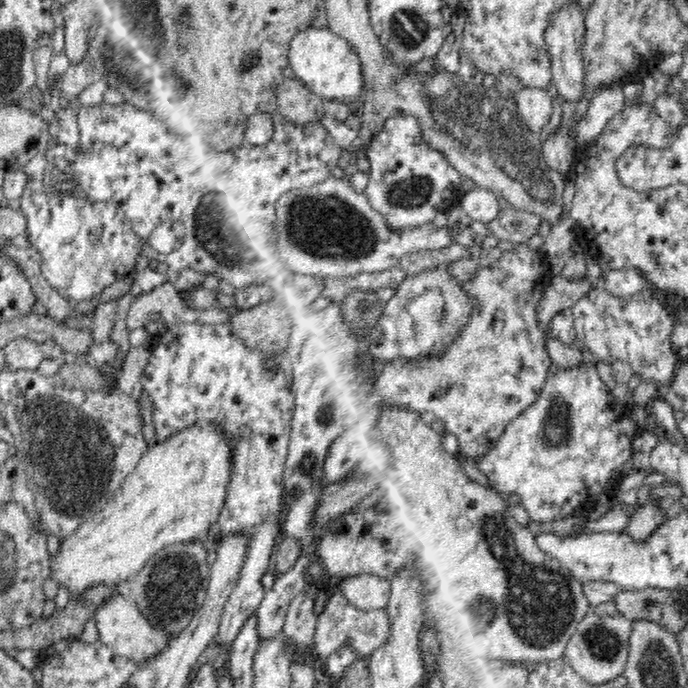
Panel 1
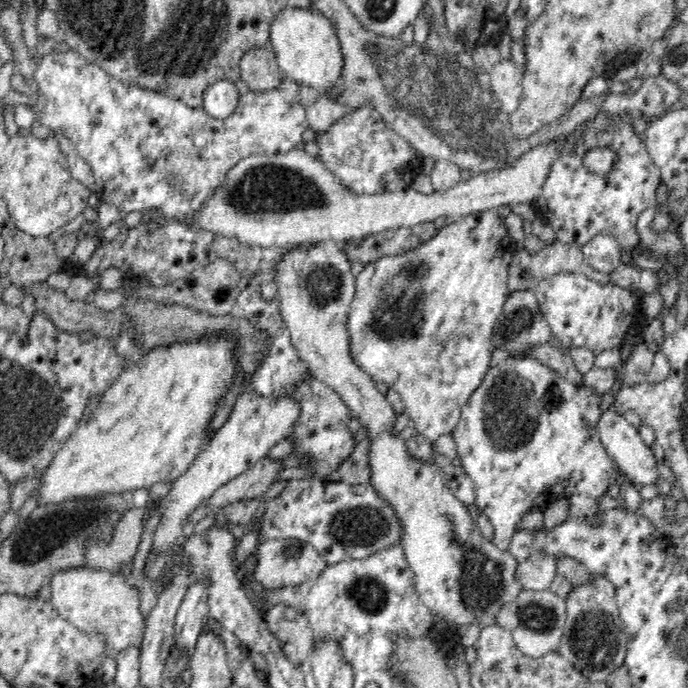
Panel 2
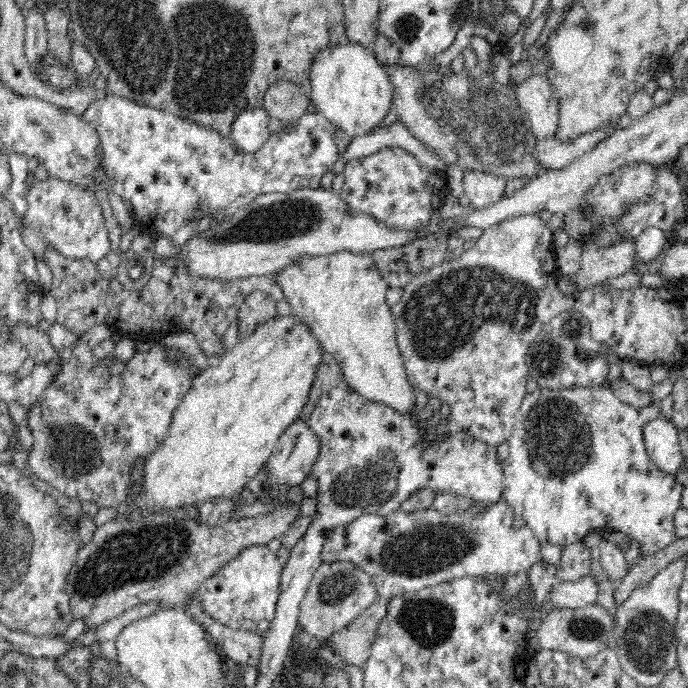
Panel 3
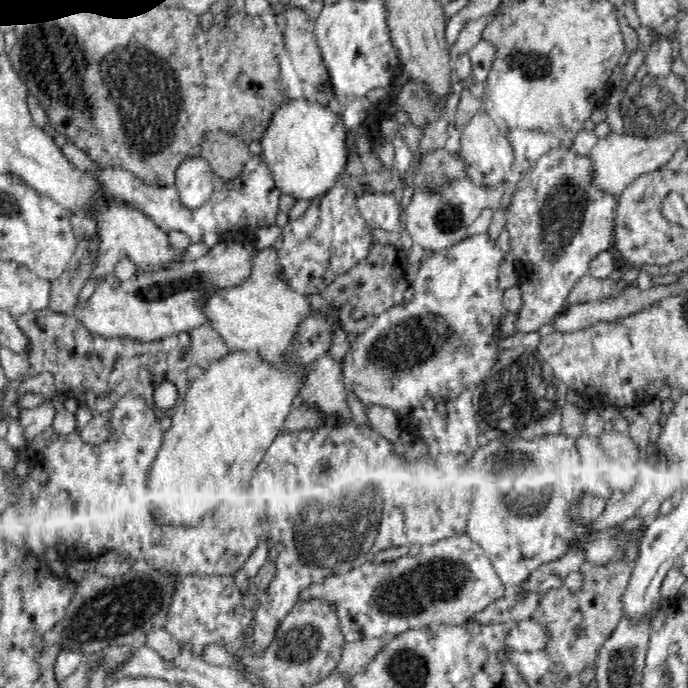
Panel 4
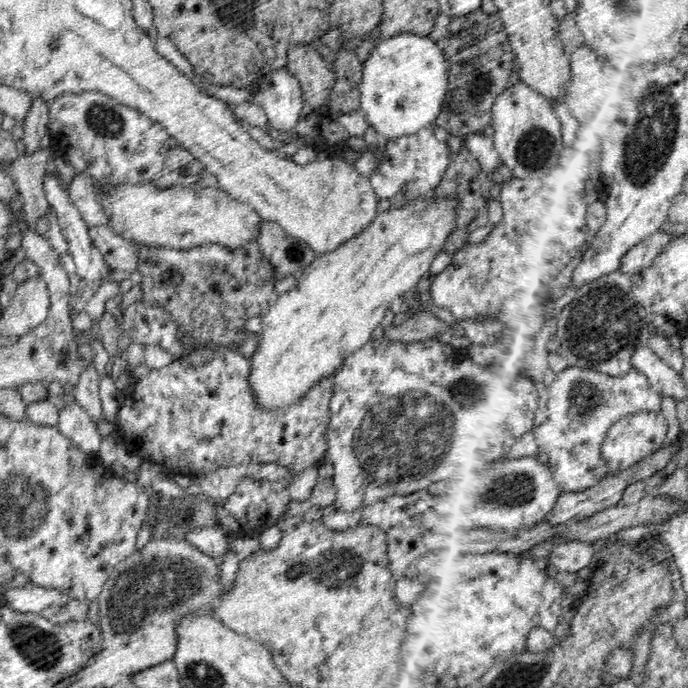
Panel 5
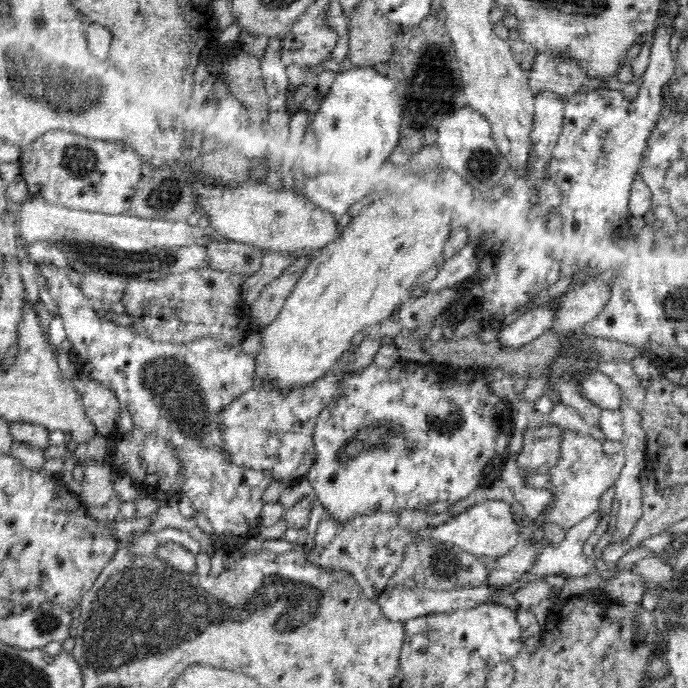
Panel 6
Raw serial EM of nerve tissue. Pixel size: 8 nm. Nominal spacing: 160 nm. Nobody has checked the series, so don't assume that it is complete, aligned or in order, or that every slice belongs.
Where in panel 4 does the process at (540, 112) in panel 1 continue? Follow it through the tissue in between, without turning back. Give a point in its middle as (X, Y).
(489, 156)

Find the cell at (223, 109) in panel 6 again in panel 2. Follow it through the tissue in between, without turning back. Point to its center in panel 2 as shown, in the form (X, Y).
(221, 100)

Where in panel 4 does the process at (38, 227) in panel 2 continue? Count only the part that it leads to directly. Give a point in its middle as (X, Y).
(14, 288)

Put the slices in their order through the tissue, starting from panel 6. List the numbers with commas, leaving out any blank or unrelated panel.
6, 5, 4, 3, 2, 1

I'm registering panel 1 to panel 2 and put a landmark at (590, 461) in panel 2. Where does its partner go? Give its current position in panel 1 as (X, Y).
(638, 474)

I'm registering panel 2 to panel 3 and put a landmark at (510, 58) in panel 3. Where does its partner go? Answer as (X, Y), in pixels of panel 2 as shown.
(479, 36)

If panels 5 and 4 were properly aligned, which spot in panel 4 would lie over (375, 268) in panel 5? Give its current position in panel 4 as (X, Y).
(293, 345)

